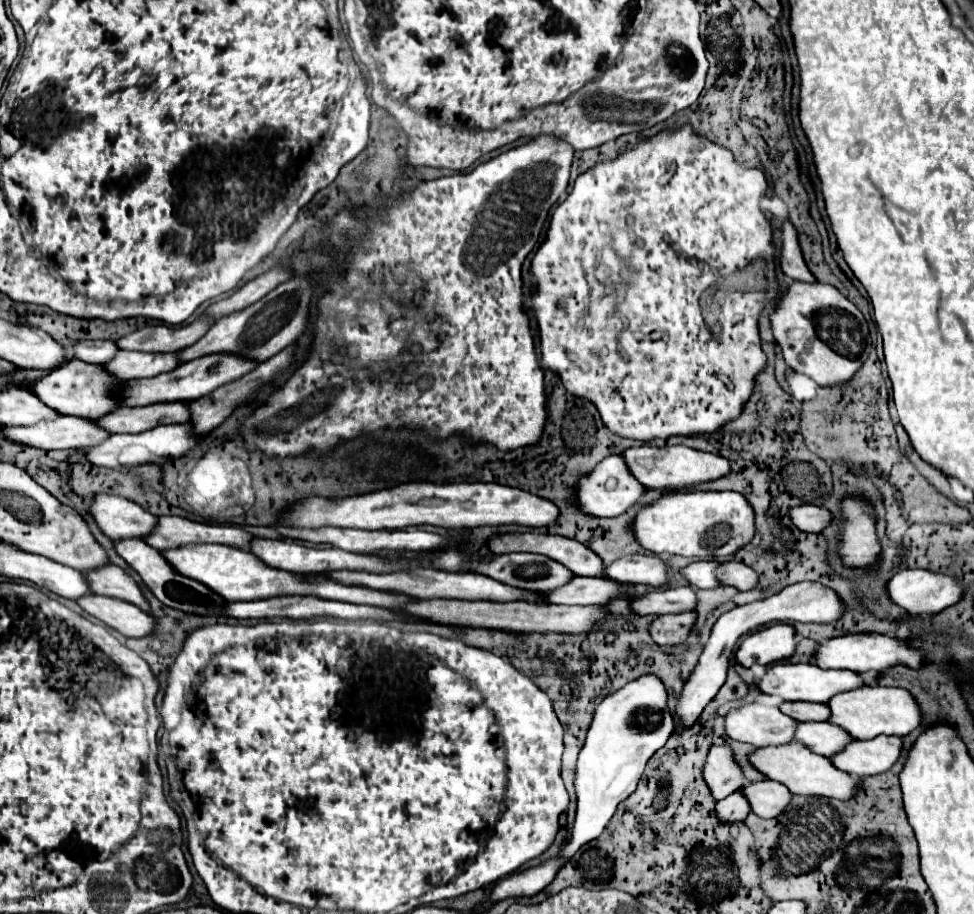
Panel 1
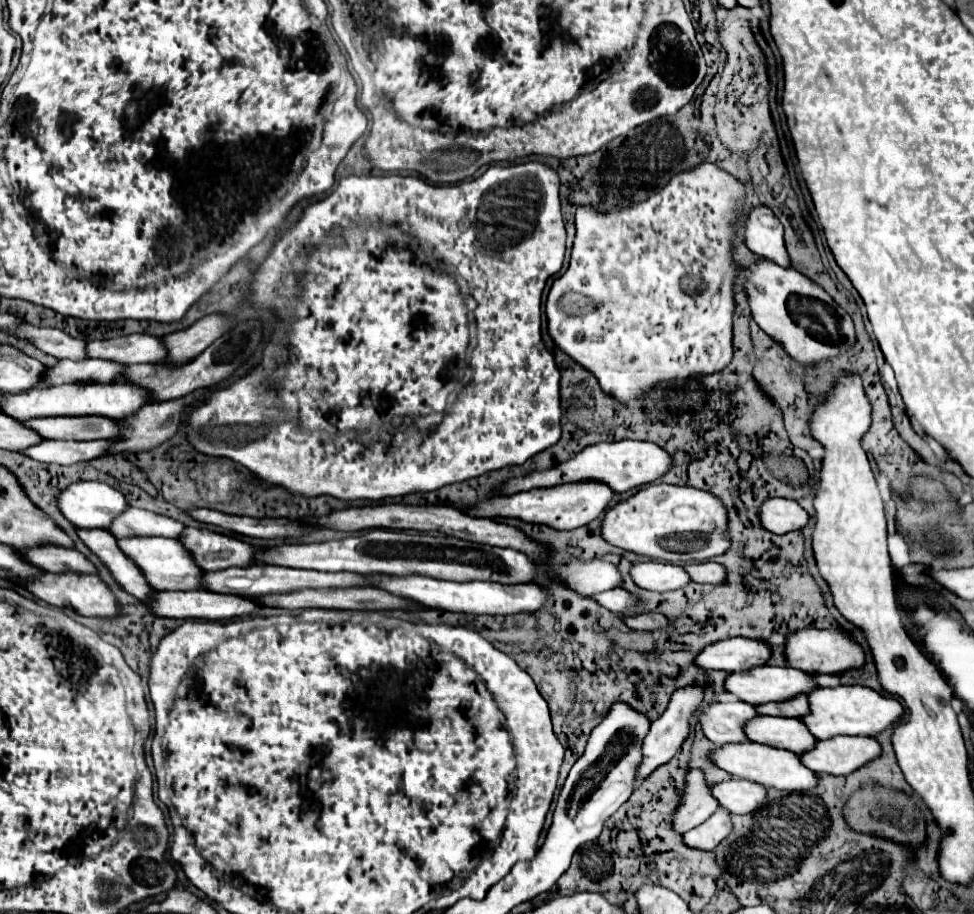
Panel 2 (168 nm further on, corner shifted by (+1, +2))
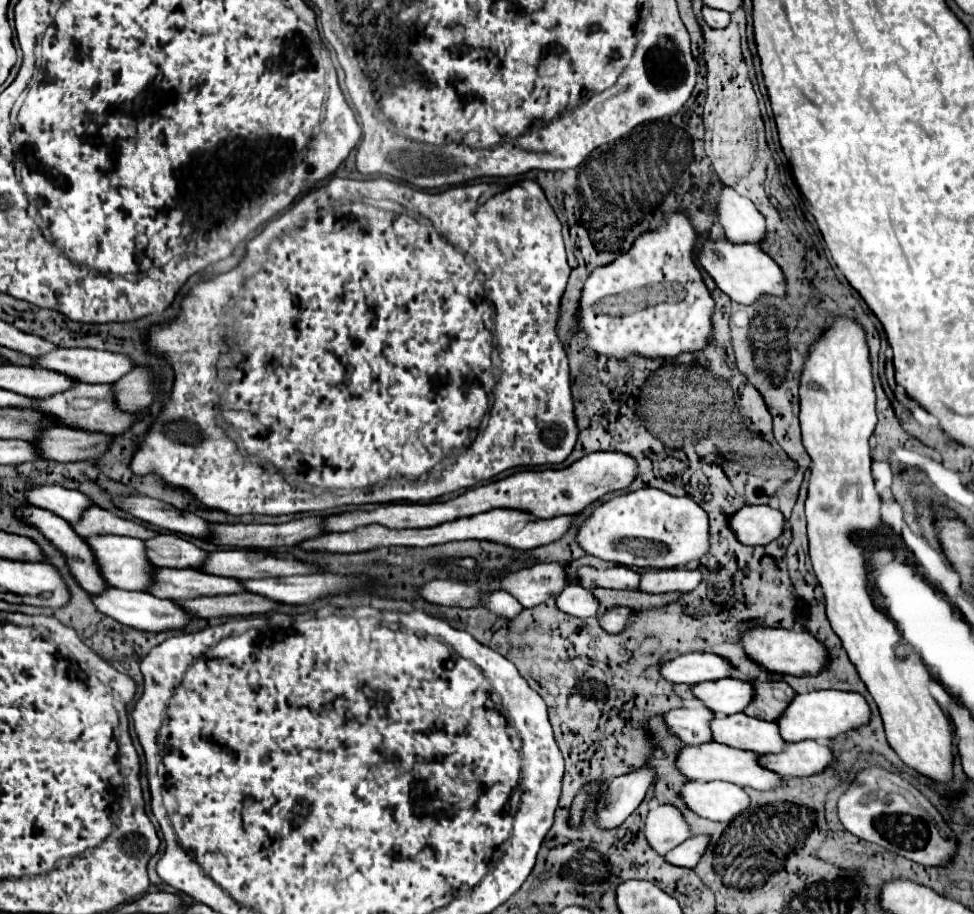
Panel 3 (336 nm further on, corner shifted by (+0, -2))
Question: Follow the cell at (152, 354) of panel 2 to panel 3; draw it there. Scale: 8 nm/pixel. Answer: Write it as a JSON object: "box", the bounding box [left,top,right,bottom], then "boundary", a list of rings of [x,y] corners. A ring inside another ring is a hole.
{"box":[36,348,134,384],"boundary":[[[58,348],[48,356],[36,358],[36,366],[64,372],[78,382],[104,384],[116,382],[134,368],[134,360],[122,352],[96,348]]]}

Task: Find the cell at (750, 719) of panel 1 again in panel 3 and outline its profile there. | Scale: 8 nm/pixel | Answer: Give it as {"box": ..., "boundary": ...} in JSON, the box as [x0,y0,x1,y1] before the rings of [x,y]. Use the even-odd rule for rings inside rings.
{"box":[664,708,714,744],"boundary":[[[678,708],[678,710],[670,710],[668,714],[664,714],[664,720],[668,724],[668,728],[682,738],[686,744],[706,744],[712,742],[712,732],[708,732],[708,724],[712,722],[714,712],[708,712],[708,708],[698,708],[698,710],[690,710],[690,708]]]}

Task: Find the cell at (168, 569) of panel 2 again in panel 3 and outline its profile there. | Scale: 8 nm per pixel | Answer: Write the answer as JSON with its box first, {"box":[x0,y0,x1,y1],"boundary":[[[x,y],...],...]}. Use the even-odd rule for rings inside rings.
{"box":[86,536,158,590],"boundary":[[[94,536],[86,538],[90,548],[94,550],[94,556],[100,564],[100,570],[112,588],[122,590],[148,590],[154,584],[154,572],[158,570],[146,556],[148,548],[144,548],[144,540],[128,538],[128,536]]]}

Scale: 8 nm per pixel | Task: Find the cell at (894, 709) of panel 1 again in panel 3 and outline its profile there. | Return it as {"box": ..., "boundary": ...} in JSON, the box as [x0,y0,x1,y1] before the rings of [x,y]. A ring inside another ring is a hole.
{"box":[778,690,872,742],"boundary":[[[816,690],[816,692],[798,694],[784,712],[784,716],[778,718],[778,724],[780,724],[780,734],[786,742],[800,742],[800,740],[824,742],[866,726],[870,718],[872,710],[862,694],[842,692],[842,690]]]}

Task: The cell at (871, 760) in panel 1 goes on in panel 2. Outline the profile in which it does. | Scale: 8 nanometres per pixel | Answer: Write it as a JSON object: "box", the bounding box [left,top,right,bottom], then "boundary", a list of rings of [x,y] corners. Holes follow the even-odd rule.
{"box":[799,736,879,774],"boundary":[[[833,736],[817,740],[811,750],[799,754],[799,760],[817,774],[847,774],[867,764],[867,760],[873,760],[877,754],[879,742],[873,738]]]}

